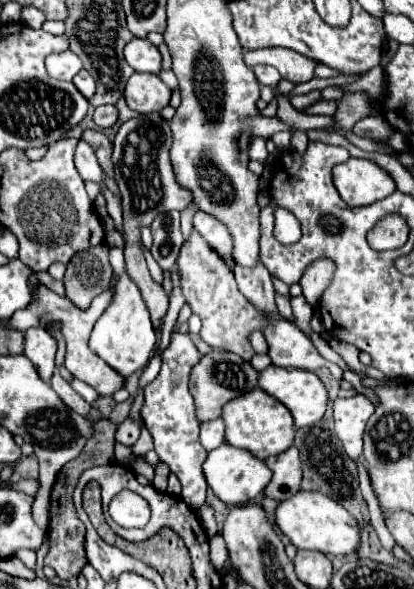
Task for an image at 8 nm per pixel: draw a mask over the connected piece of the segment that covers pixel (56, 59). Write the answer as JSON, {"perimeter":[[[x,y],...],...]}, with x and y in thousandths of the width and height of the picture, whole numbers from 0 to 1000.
{"perimeter":[[[159,83],[150,90],[116,93],[111,97],[111,117],[116,117],[116,127],[130,134],[174,138],[174,131],[198,117],[198,107],[193,107],[193,97],[184,90]]]}

